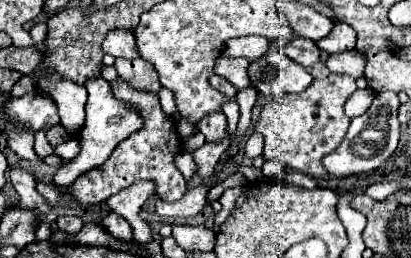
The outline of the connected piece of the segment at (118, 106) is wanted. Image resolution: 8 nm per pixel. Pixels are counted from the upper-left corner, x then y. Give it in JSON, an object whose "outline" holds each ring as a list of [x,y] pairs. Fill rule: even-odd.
{"outline":[[[100,75],[88,79],[86,89],[88,89],[86,123],[76,135],[76,139],[80,141],[80,153],[74,159],[64,161],[62,167],[54,173],[52,181],[58,187],[68,187],[74,179],[78,179],[78,175],[82,175],[82,173],[86,173],[86,171],[90,171],[94,167],[100,167],[110,157],[114,147],[122,139],[126,139],[126,135],[130,135],[130,131],[142,127],[142,121],[138,119],[138,113],[130,111],[128,107],[122,107],[122,103],[118,103],[118,99],[114,99],[114,95],[110,95],[110,83],[104,81]]]}

